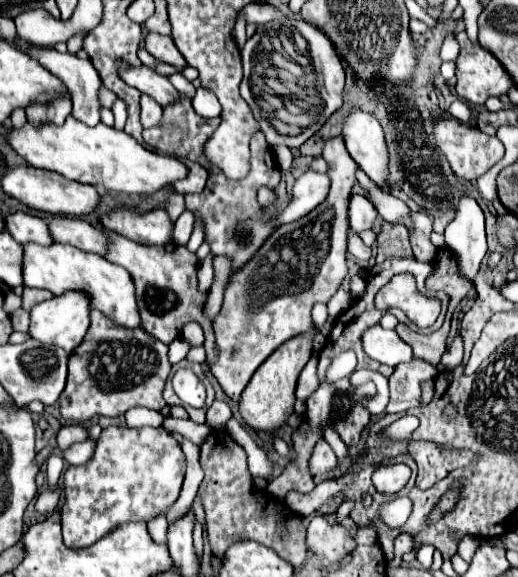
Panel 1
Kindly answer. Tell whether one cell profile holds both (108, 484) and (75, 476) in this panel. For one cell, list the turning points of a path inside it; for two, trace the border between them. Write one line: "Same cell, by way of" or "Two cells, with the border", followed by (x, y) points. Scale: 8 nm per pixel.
Same cell, by way of (92, 478)

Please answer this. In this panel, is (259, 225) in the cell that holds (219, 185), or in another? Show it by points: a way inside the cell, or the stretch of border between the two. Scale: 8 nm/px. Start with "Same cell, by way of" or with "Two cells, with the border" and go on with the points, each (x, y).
Same cell, by way of (240, 201)

